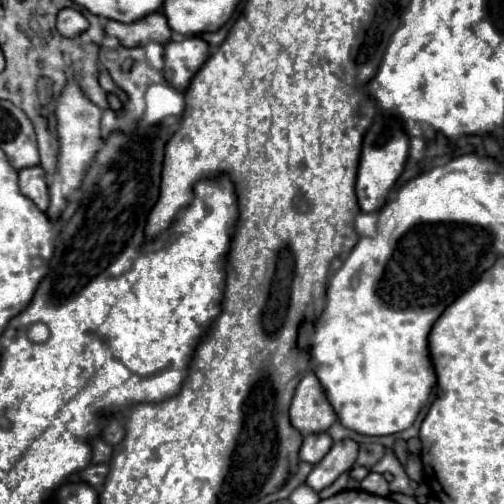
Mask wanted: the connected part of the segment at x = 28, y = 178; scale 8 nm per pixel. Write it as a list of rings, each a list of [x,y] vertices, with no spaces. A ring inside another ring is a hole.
[[[38,165],[26,167],[26,169],[18,171],[18,177],[20,177],[20,191],[26,197],[30,197],[40,211],[46,211],[50,197],[48,197],[48,185],[46,185],[44,169]]]

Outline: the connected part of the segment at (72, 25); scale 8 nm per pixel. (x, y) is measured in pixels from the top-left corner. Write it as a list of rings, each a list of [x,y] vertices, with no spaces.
[[[62,9],[58,13],[58,31],[64,37],[78,37],[82,31],[88,29],[88,19],[76,9]]]

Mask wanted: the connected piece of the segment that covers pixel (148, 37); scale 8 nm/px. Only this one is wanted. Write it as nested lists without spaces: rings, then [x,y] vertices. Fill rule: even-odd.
[[[150,13],[132,23],[108,21],[106,35],[116,37],[124,47],[146,47],[148,43],[168,43],[172,37],[172,29],[168,29],[166,17],[160,13]]]

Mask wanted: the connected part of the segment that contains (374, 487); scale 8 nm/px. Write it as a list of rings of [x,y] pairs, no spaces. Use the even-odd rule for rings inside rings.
[[[370,472],[363,481],[360,482],[360,488],[368,493],[382,497],[390,494],[389,483],[382,474],[376,472]]]

